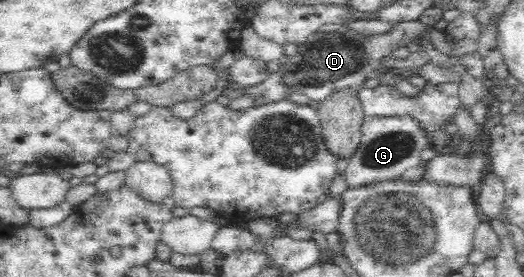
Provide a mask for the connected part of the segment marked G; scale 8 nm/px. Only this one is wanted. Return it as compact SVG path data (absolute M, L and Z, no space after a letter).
M364 116L361 143L344 172L348 187L355 189L377 181L404 178L421 163L419 152L432 146L430 140L429 134L413 116Z

